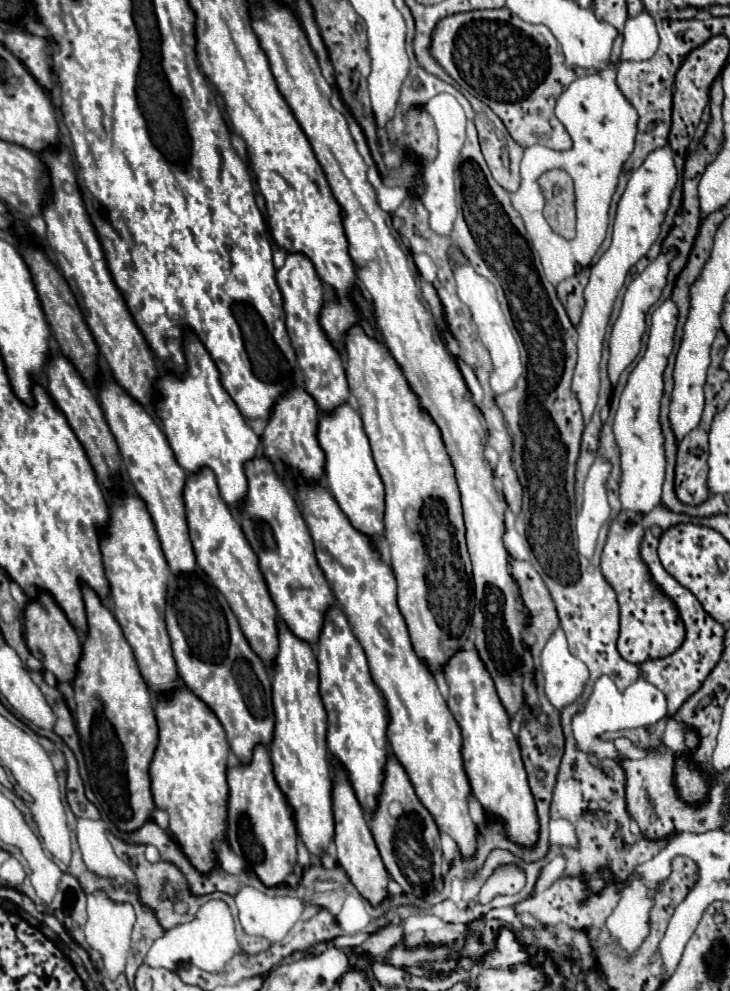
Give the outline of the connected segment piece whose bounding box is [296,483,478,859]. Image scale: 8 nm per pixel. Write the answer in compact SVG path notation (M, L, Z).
M296 485L296 499L310 527L318 563L334 589L336 601L344 607L354 635L366 651L372 679L386 699L390 711L390 749L406 769L418 799L430 811L438 829L456 841L462 859L472 859L478 849L478 827L468 813L472 789L462 767L460 729L432 673L412 649L404 617L396 603L392 569L382 563L370 539L350 525L336 499L322 485Z

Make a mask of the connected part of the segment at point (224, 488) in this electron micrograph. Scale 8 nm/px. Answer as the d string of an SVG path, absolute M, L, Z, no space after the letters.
M188 335L184 341L184 351L188 371L184 377L164 373L158 379L158 401L154 405L154 415L156 419L160 419L180 467L188 473L196 473L202 467L212 469L218 479L222 499L232 509L240 509L248 495L244 465L256 457L260 439L240 415L232 397L226 393L220 371L216 369L216 363L212 361L204 345L194 335Z

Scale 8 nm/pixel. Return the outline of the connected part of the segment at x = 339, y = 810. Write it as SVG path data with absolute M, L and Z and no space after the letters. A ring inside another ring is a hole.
M334 763L334 773L336 773L336 779L334 779L334 789L332 789L332 801L334 801L334 821L336 821L334 843L338 847L338 861L340 861L340 867L346 871L346 875L350 877L356 891L372 907L378 907L382 905L384 899L388 899L388 871L380 859L380 853L372 839L364 811L354 795L352 785L348 783L346 771Z

